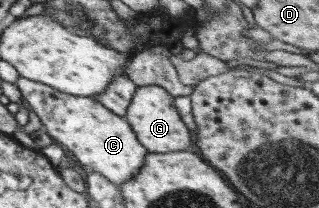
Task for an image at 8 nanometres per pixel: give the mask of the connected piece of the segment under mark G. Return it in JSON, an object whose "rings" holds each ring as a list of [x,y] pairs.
{"rings":[[[156,85],[137,86],[125,110],[125,121],[136,135],[138,142],[151,153],[172,153],[193,150],[190,145],[190,132],[180,121],[174,109],[173,96]]]}

